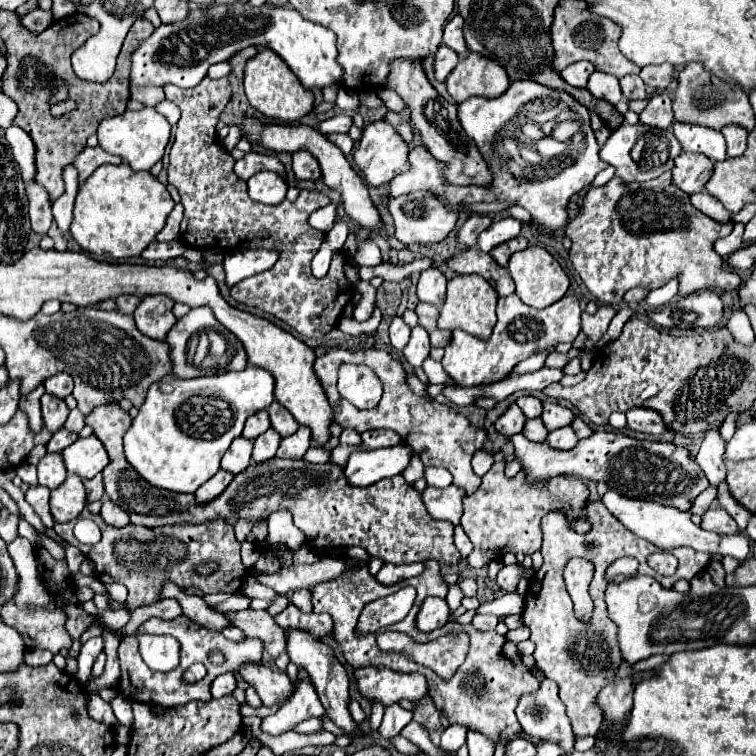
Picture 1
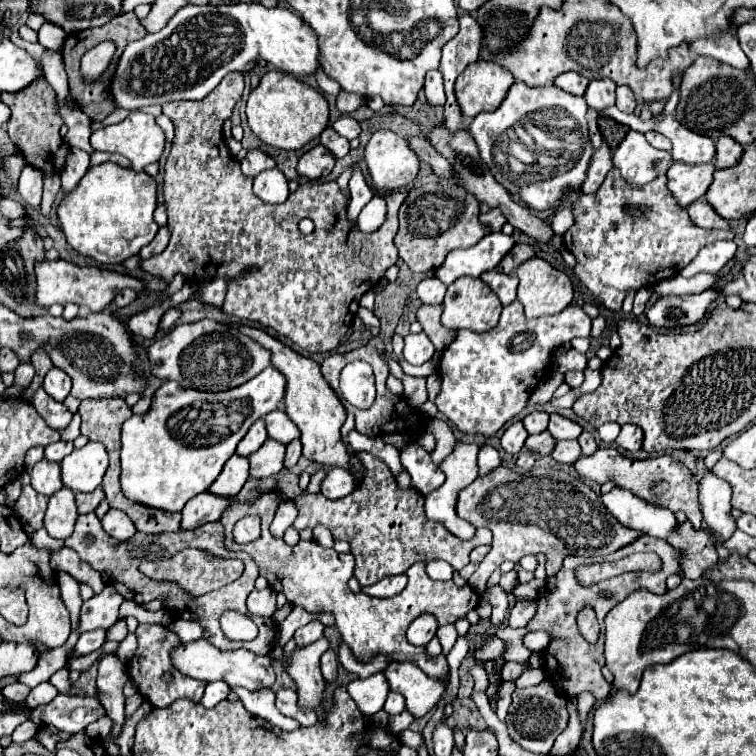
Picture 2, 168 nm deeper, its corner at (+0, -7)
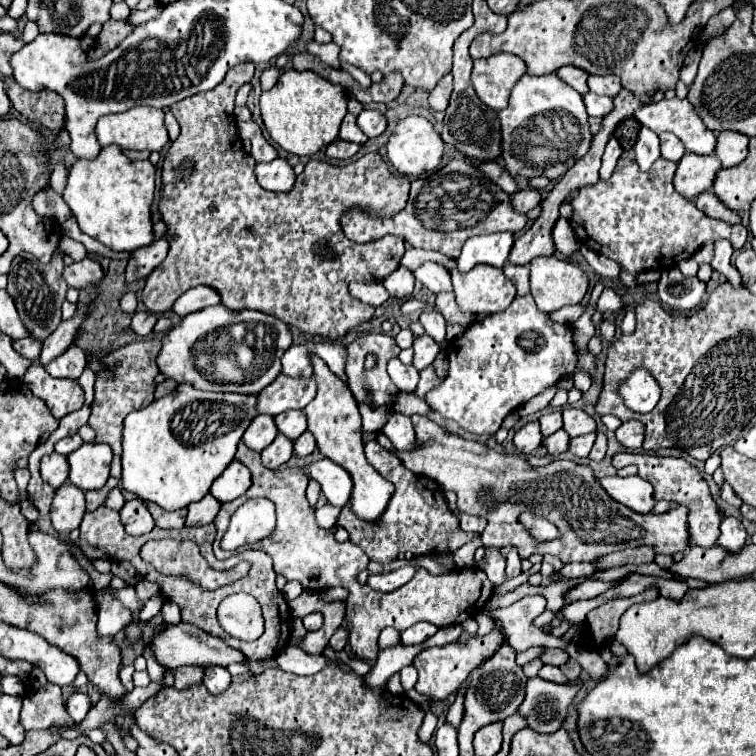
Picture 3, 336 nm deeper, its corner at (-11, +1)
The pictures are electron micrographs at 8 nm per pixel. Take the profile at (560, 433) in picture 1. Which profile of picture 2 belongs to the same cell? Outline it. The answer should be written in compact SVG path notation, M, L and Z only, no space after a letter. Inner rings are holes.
M558 441L554 451L552 451L552 457L558 461L558 463L576 463L578 457L580 457L580 445L578 441Z

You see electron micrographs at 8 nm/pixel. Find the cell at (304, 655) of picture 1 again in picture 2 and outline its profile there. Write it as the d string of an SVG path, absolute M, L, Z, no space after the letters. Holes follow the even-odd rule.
M328 649L322 655L322 675L326 681L334 681L336 679L336 671L338 671L338 657L334 653L334 649Z

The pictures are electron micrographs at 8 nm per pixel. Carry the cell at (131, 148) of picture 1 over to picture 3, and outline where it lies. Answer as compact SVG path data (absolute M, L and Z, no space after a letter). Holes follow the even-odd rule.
M133 107L119 115L105 115L97 121L101 147L111 143L135 151L161 151L169 143L163 111L155 107Z

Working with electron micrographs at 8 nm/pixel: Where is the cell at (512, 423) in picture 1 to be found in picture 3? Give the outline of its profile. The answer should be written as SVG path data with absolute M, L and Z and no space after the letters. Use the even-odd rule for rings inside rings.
M539 421L527 423L527 425L521 427L521 429L515 433L515 437L513 437L515 447L517 447L521 453L525 453L525 455L533 453L533 451L541 445L541 441L543 441L543 435L541 435L541 431L539 431Z

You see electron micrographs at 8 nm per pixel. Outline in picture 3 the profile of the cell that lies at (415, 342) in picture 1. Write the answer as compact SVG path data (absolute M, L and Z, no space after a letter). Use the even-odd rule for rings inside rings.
M423 333L413 341L413 349L415 349L415 357L413 357L413 367L415 369L425 369L433 363L433 359L443 351L443 345L437 343L431 335Z

